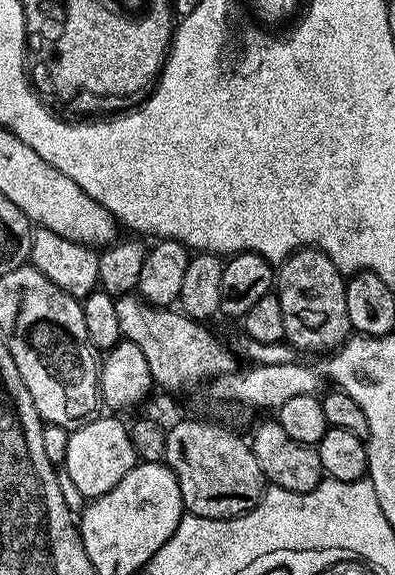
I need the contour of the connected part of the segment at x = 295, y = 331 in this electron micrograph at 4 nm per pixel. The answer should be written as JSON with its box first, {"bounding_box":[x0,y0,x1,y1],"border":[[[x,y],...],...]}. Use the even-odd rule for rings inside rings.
{"bounding_box":[277,247,352,351],"border":[[[304,247],[290,253],[277,269],[277,292],[285,318],[285,341],[292,349],[334,351],[352,336],[349,306],[345,304],[347,282],[344,274],[319,249]]]}

